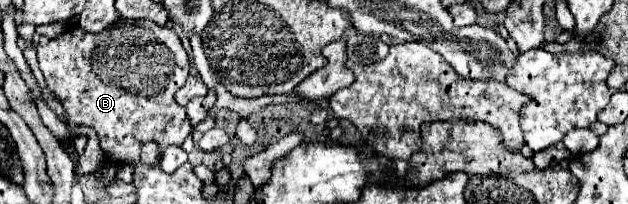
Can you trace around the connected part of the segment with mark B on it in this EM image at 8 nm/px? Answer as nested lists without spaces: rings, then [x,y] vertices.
[[[120,18],[114,26],[98,34],[82,32],[78,26],[68,26],[60,36],[52,38],[46,46],[38,46],[38,66],[44,74],[46,86],[56,94],[66,112],[66,124],[72,132],[80,126],[94,128],[104,152],[106,164],[138,164],[140,148],[146,142],[158,144],[158,162],[168,146],[182,146],[192,134],[192,124],[184,106],[176,106],[174,94],[186,84],[190,72],[188,54],[172,28],[160,28],[152,20],[126,20]]]

